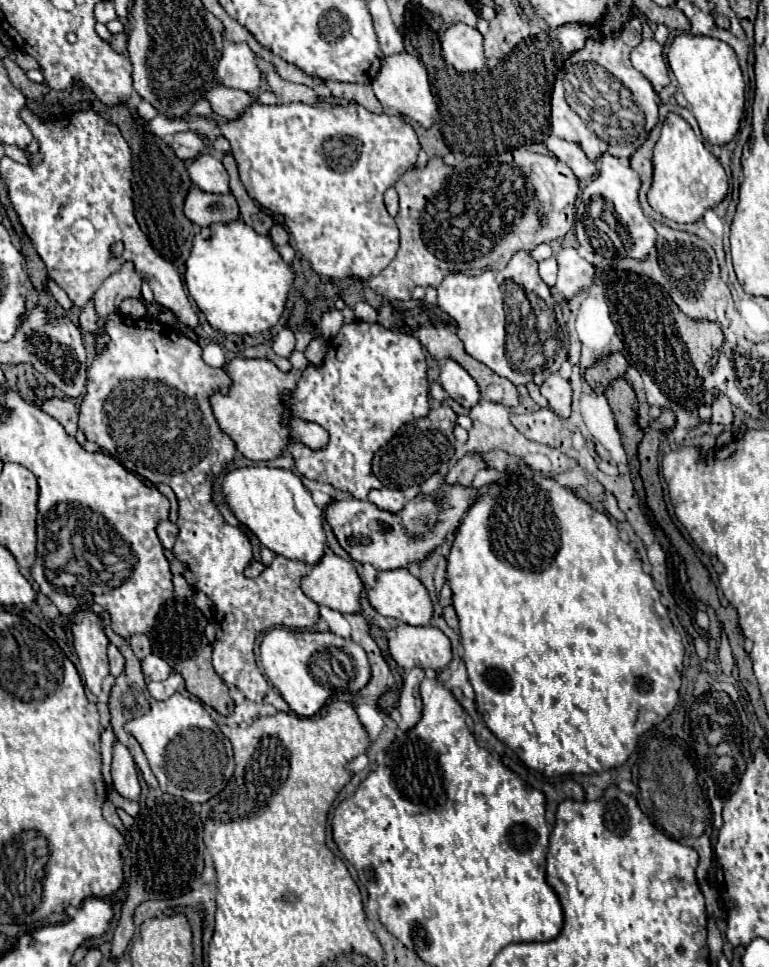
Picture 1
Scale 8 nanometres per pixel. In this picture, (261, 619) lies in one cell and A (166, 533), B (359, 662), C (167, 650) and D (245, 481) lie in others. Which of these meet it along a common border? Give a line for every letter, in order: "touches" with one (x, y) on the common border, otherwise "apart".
A: touches (177, 535)
B: touches (286, 628)
C: touches (213, 666)
D: touches (294, 559)

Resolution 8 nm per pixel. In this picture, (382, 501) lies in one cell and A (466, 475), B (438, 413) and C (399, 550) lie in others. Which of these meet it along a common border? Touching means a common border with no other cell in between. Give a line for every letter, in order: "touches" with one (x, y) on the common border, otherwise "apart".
A: apart
B: touches (393, 488)
C: touches (384, 509)

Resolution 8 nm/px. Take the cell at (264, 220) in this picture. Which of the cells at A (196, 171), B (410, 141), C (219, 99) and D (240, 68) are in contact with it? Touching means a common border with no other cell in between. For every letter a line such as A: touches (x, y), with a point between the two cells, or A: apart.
A: touches (227, 173)
B: touches (245, 188)
C: apart
D: apart

